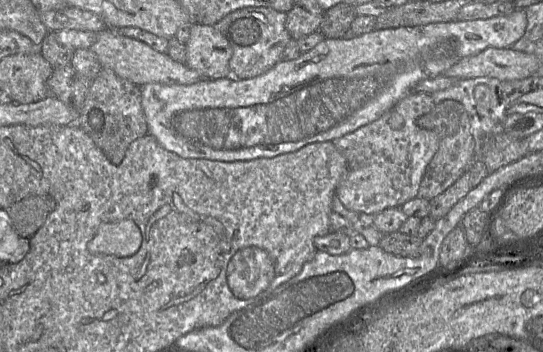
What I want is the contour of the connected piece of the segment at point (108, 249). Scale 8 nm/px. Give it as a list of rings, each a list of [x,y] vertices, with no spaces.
[[[130,219],[102,224],[88,243],[91,254],[107,254],[117,257],[134,255],[142,243],[139,227]]]

